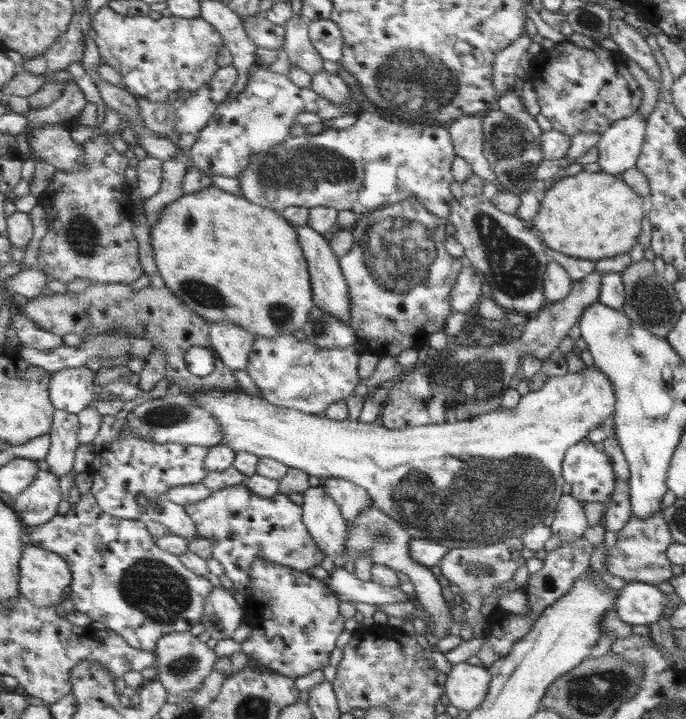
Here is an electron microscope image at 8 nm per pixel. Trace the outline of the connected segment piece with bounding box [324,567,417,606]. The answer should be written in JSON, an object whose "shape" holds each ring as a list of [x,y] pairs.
{"shape":[[[335,568],[325,580],[325,584],[343,601],[365,602],[374,605],[395,604],[396,602],[411,602],[416,596],[405,594],[399,587],[386,587],[376,582],[361,580],[356,573]]]}

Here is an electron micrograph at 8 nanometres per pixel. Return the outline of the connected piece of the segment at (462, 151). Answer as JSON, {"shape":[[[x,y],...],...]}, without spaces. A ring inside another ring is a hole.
{"shape":[[[484,115],[459,118],[449,125],[449,130],[457,155],[469,162],[478,177],[499,187],[497,175],[484,154],[484,121]]]}

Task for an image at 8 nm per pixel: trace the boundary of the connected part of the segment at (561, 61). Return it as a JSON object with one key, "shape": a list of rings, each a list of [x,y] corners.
{"shape":[[[563,40],[544,52],[546,53],[544,66],[539,70],[534,69],[534,65],[529,60],[529,67],[525,73],[537,94],[540,112],[550,121],[555,130],[570,137],[581,133],[600,134],[615,121],[637,112],[639,103],[642,101],[642,90],[623,64],[625,56],[622,53],[617,50],[608,51],[599,45],[593,48],[580,48],[568,40]]]}

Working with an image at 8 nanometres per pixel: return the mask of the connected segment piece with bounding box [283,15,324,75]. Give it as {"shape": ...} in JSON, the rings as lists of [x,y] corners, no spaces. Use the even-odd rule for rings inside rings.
{"shape":[[[302,15],[293,16],[284,26],[286,27],[286,41],[283,49],[287,52],[291,64],[300,66],[312,75],[323,71],[324,58],[313,46],[308,21]]]}

